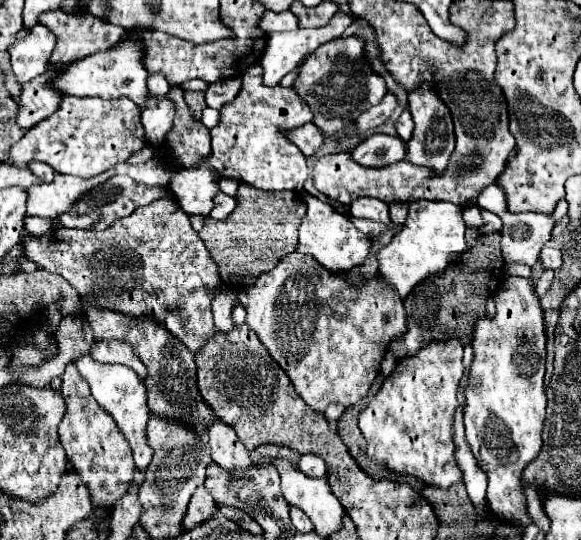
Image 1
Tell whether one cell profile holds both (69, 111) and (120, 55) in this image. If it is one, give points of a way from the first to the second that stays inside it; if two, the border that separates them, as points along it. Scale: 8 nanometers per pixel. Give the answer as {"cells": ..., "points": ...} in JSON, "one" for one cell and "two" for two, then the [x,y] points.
{"cells":"two","points":[[65,94],[76,97],[101,97],[102,99],[129,97],[139,107],[139,110],[141,110]]}

